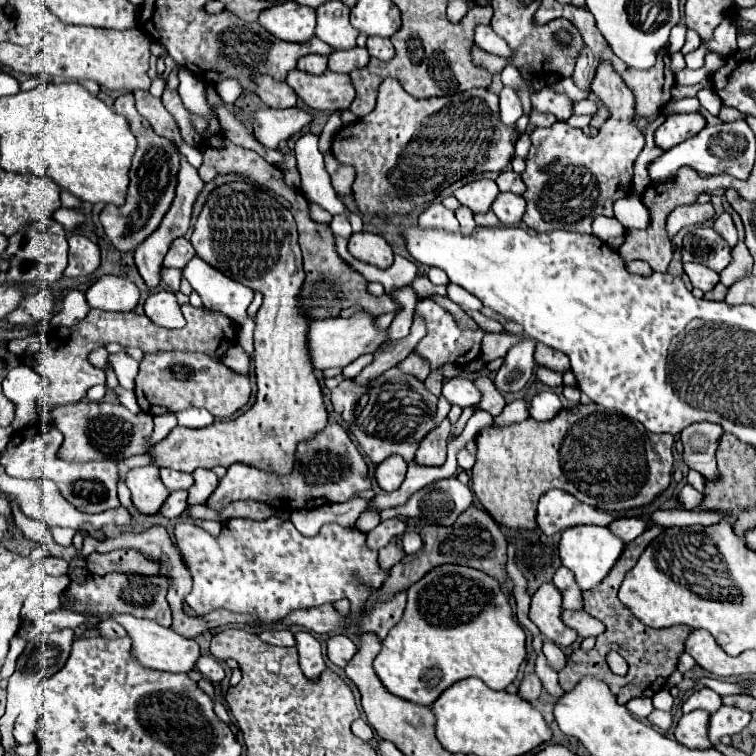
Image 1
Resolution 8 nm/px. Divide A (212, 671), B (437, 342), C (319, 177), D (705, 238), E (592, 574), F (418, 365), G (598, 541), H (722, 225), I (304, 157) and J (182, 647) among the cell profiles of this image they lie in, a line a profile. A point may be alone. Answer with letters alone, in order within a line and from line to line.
A
B
C I
D
E G
F
H
J

